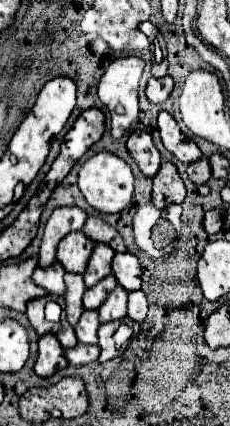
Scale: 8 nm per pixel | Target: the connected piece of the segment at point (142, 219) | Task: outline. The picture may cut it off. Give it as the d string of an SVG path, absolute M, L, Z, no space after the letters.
M152 203L140 207L134 213L134 239L136 239L136 247L140 251L144 251L150 259L158 259L164 257L168 253L172 253L172 245L164 247L164 249L156 249L154 241L152 241L152 227L160 221L160 219L168 219L170 217L170 209L156 209Z

